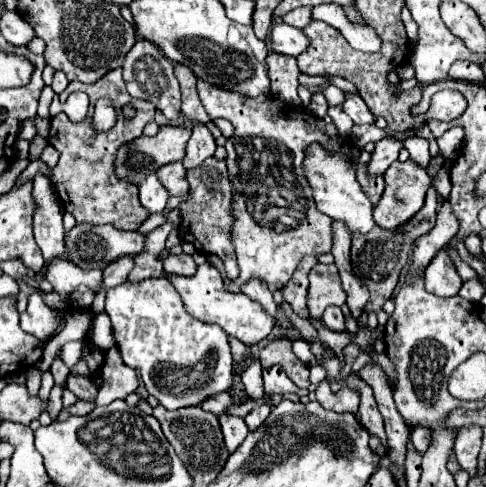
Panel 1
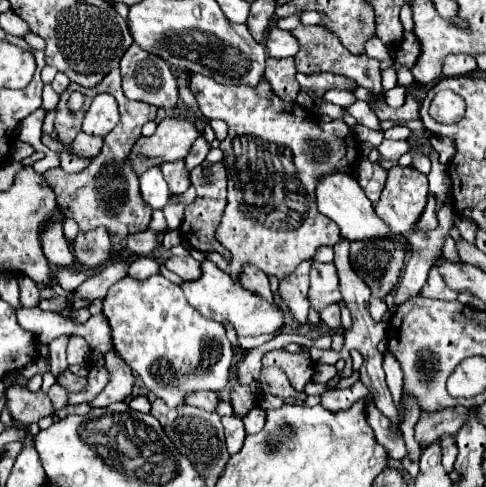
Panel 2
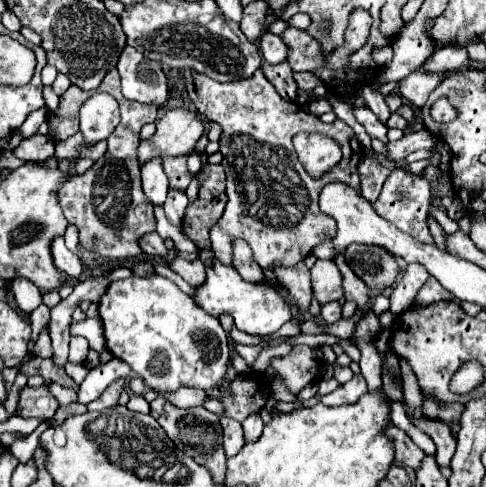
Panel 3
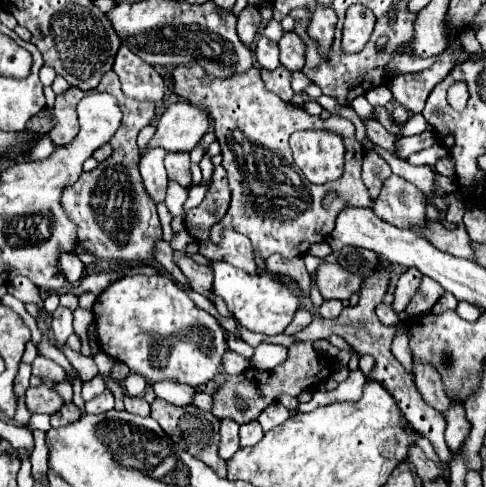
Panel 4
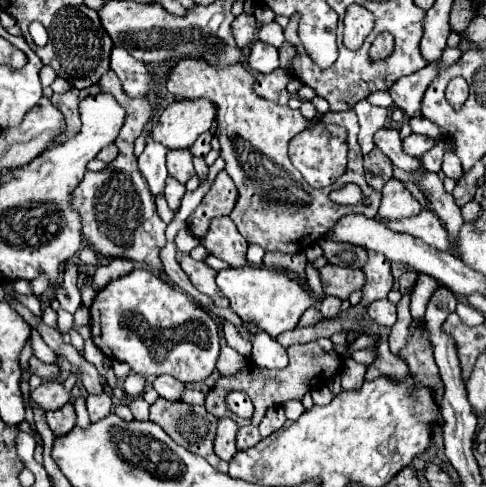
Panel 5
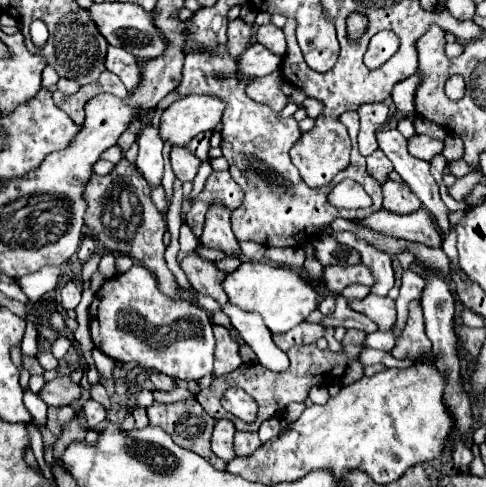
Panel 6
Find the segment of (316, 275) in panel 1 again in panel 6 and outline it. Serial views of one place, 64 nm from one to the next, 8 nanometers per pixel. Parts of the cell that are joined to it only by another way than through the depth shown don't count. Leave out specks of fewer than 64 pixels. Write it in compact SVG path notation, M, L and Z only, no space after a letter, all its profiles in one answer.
M362 262L356 266L328 266L324 268L324 278L326 278L326 288L336 294L340 294L346 286L354 282L366 286L372 286L376 282L372 272L368 272L368 268Z

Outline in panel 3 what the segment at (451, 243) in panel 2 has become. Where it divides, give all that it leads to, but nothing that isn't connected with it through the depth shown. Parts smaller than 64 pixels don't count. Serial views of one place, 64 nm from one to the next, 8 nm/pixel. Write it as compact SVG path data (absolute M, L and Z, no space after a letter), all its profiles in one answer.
M430 218L428 220L428 227L430 230L430 234L434 238L435 244L440 248L441 250L444 250L446 252L446 236L447 234L440 228L440 224L434 220L434 218Z

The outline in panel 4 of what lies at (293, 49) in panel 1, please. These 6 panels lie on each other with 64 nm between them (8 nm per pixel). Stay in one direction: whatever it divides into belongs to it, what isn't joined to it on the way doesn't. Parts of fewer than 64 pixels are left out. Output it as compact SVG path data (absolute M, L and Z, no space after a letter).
M260 36L258 40L258 46L256 46L256 52L254 52L254 58L256 58L256 66L258 68L268 68L268 70L276 70L280 66L280 60L278 60L278 54L280 54L280 48L276 42L270 42L268 38Z

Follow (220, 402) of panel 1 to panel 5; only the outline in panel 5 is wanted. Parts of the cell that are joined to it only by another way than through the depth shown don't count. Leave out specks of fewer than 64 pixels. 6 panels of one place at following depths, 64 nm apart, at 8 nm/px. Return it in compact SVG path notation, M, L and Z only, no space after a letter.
M158 376L156 380L154 380L154 388L156 388L156 392L162 396L162 398L168 398L168 400L178 400L180 398L180 394L184 392L184 384L180 384L176 378L172 378L172 376Z

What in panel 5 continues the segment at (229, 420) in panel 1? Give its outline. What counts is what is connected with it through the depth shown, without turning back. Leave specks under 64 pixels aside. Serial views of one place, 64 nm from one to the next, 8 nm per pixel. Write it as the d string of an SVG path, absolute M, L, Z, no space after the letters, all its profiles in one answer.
M224 418L218 422L218 430L214 438L214 452L226 462L230 462L232 456L236 454L236 430L238 426L230 418Z

